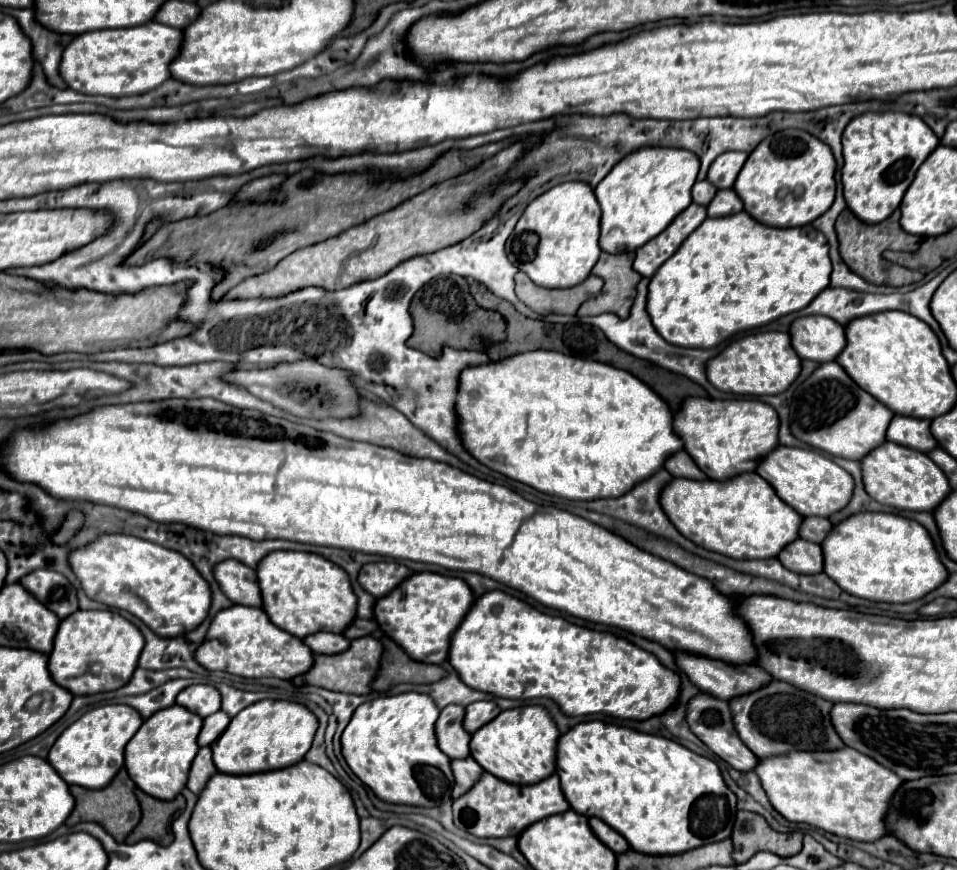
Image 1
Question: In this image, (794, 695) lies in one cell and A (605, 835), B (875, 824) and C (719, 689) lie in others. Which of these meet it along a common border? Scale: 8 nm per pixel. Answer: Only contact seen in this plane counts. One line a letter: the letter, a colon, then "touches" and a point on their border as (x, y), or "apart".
A: apart
B: touches (801, 750)
C: touches (751, 691)

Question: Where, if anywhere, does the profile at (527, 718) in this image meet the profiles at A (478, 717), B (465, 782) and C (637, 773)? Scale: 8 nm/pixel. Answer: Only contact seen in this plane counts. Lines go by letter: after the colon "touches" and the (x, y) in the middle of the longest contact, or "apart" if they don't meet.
A: touches (486, 723)
B: touches (477, 762)
C: touches (555, 754)

